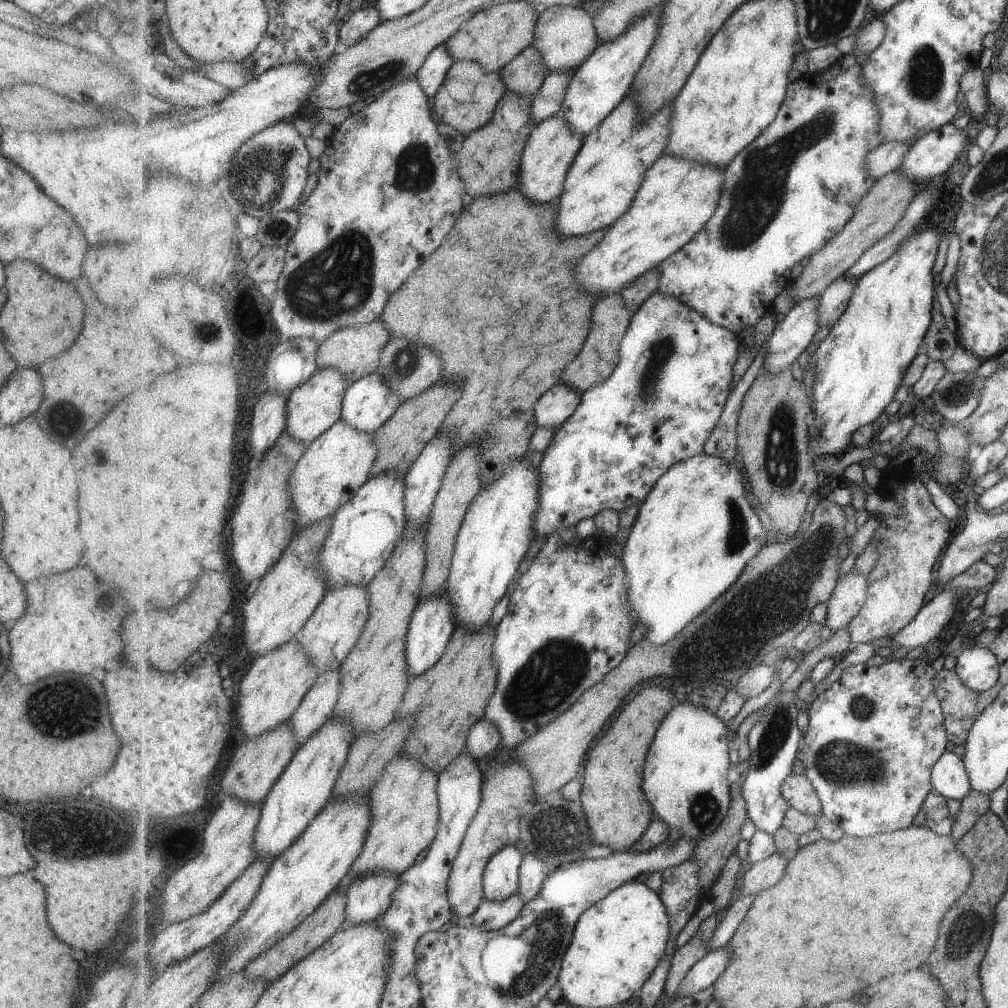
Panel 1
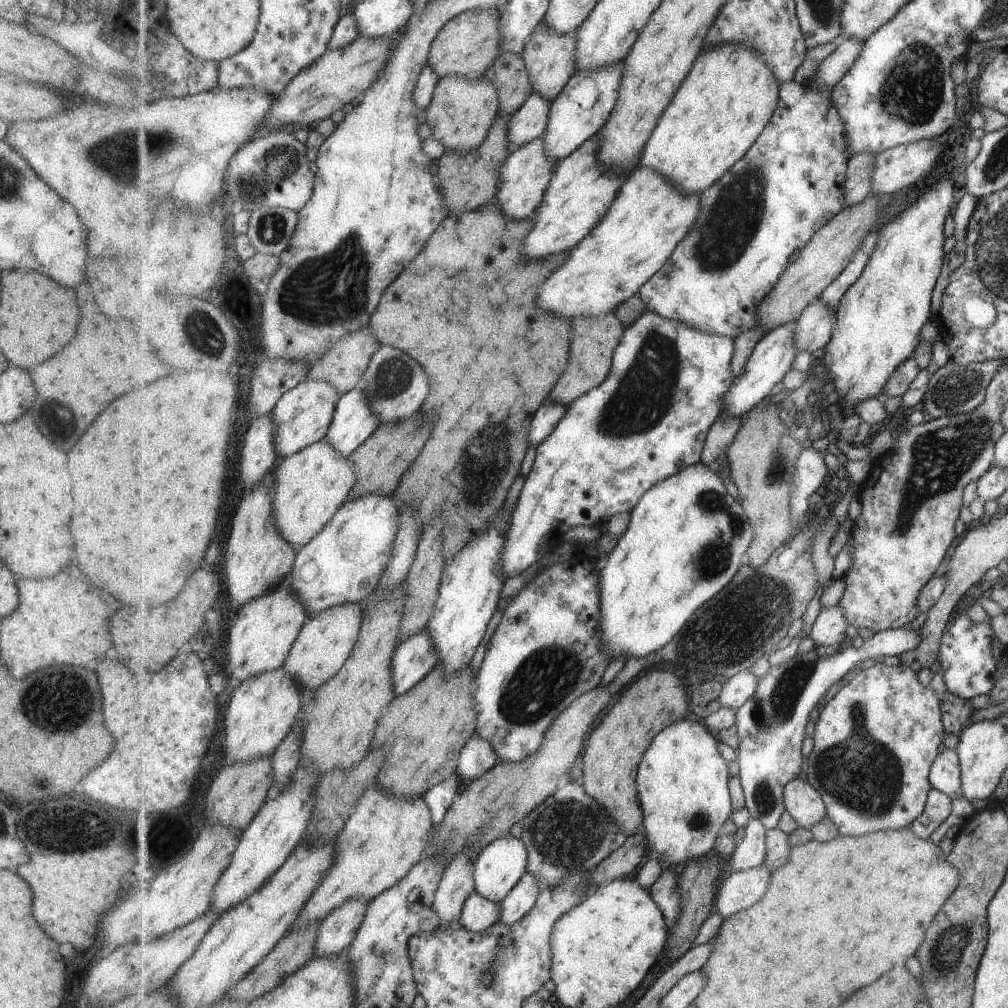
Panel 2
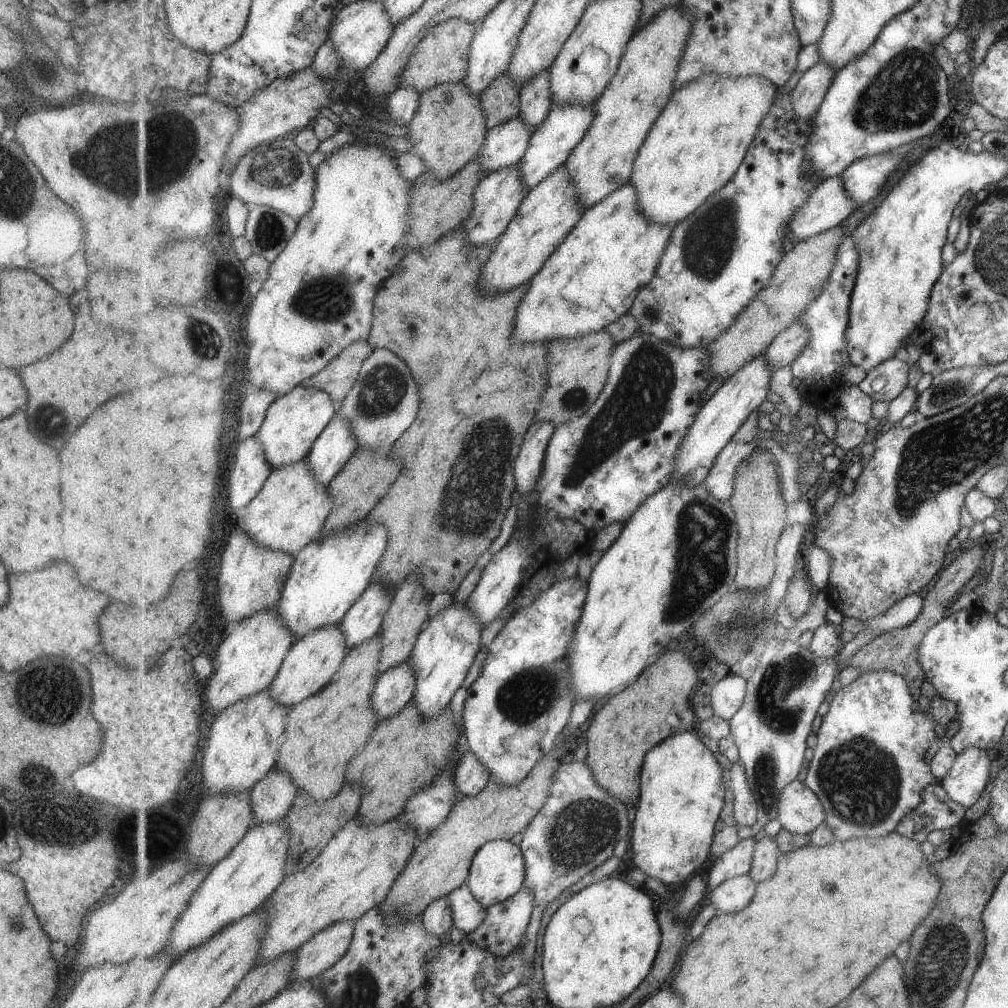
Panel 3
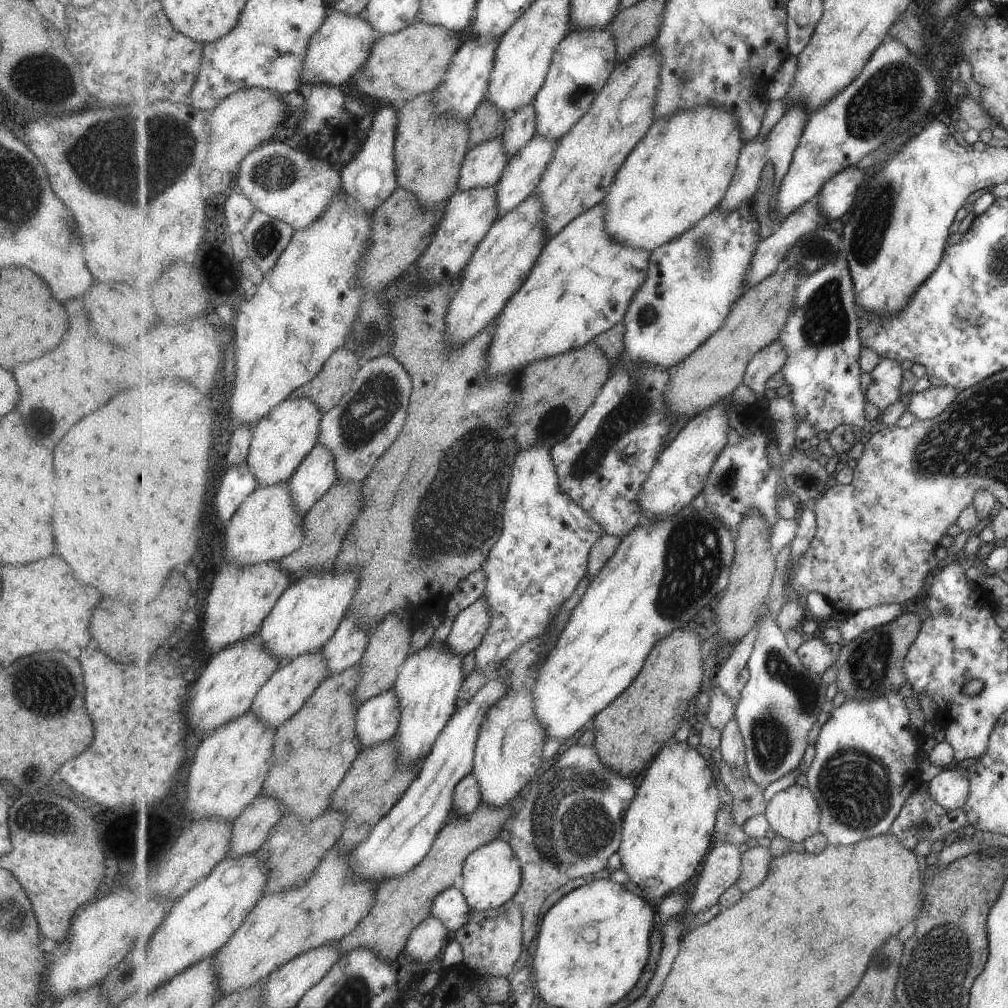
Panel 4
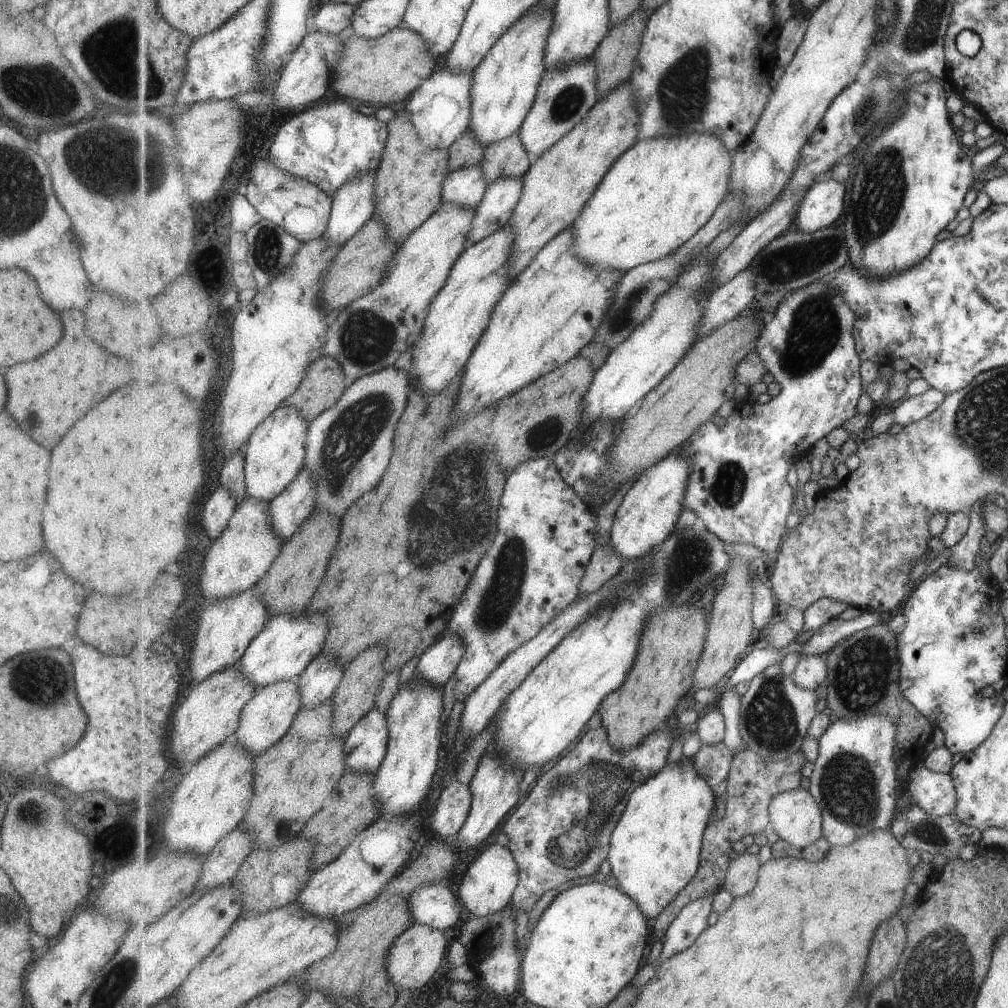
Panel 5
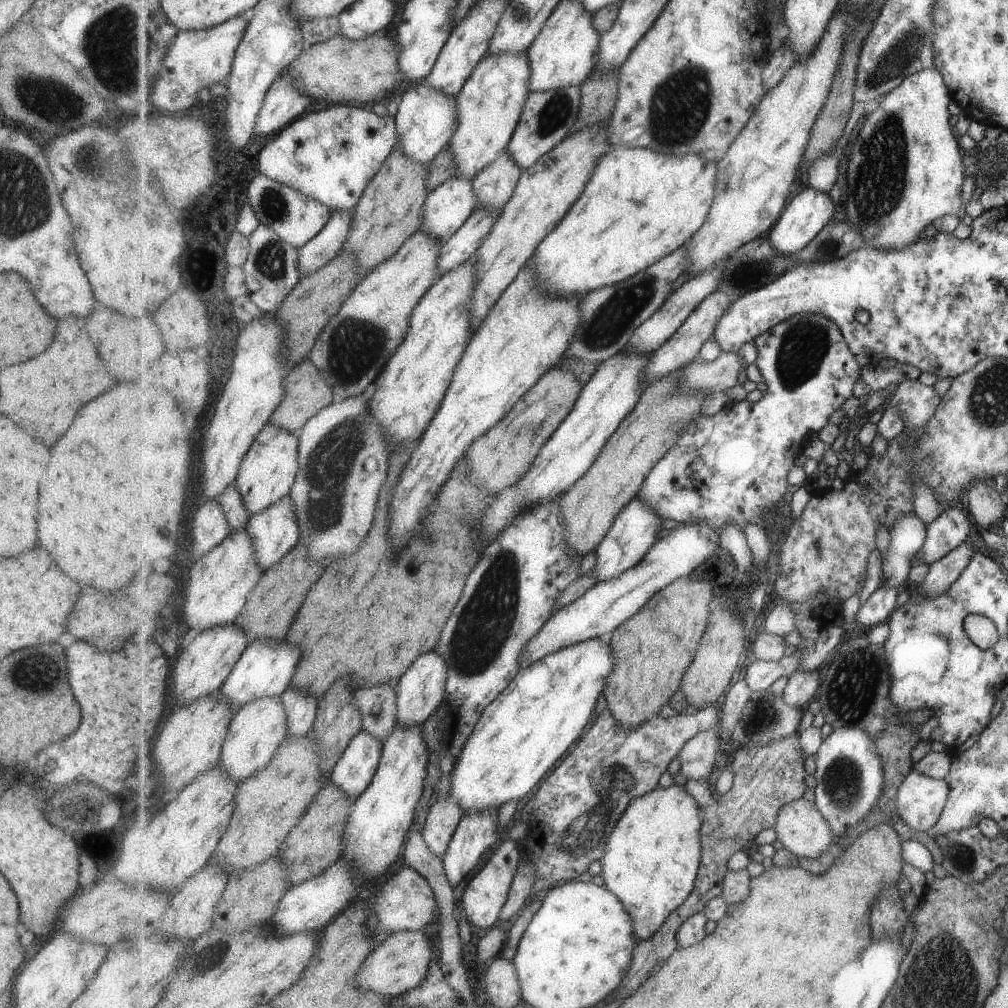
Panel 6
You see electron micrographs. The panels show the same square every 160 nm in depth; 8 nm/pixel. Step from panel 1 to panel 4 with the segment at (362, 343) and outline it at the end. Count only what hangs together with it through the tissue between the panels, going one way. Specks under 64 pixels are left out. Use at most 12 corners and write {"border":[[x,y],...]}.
{"border":[[339,349],[290,398],[325,414],[352,389],[360,358]]}

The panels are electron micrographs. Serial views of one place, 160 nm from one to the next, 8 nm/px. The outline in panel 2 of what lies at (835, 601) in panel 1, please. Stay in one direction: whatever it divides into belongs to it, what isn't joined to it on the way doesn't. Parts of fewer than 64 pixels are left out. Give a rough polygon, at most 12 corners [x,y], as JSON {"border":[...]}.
{"border":[[841,605],[818,614],[809,637],[819,647],[846,645]]}

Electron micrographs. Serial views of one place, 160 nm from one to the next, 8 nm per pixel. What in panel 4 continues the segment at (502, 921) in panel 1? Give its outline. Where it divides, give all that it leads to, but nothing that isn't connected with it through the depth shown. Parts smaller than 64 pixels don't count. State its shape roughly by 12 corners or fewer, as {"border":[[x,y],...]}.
{"border":[[458,885],[434,899],[431,914],[453,932],[472,917]]}

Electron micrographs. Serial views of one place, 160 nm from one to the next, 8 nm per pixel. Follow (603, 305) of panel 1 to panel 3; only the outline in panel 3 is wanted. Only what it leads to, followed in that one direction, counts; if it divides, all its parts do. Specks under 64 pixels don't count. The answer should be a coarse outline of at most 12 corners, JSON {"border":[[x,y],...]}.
{"border":[[607,329],[555,339],[535,421],[582,417],[617,342]]}

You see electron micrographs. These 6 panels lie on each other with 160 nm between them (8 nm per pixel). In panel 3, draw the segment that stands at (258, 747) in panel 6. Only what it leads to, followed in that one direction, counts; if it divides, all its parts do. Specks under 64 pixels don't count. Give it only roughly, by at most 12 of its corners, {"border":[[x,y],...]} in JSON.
{"border":[[340,626],[297,638],[269,688],[292,709],[332,681],[351,650]]}

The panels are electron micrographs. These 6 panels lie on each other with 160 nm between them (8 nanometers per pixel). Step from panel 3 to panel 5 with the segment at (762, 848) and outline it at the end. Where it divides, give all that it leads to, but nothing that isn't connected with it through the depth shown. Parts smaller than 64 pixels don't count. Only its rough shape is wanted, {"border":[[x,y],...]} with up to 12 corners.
{"border":[[744,852],[730,863],[724,889],[734,897],[757,886],[758,854]]}

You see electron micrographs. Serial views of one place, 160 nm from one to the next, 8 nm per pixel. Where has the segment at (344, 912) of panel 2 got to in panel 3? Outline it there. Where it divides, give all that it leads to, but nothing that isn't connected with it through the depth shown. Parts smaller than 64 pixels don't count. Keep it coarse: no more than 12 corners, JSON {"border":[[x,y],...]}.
{"border":[[356,921],[320,930],[296,953],[293,982],[318,981],[352,945]]}

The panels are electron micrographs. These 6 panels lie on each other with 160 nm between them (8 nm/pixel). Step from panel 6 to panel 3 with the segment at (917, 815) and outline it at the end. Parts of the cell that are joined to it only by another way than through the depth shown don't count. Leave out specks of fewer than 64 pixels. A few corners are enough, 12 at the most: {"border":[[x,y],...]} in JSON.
{"border":[[982,748],[956,754],[940,780],[946,795],[969,808],[988,784]]}

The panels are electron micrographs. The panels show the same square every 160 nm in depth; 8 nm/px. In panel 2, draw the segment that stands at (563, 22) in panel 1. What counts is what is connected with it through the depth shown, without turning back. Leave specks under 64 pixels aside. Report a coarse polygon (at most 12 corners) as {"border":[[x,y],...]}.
{"border":[[541,21],[523,56],[535,91],[551,102],[576,72],[577,30]]}

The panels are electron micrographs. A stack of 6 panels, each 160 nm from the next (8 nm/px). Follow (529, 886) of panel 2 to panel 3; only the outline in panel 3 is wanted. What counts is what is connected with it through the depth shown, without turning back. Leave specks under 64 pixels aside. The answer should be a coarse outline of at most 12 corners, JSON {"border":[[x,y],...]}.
{"border":[[524,886],[490,906],[469,937],[506,957],[525,940],[534,911]]}

